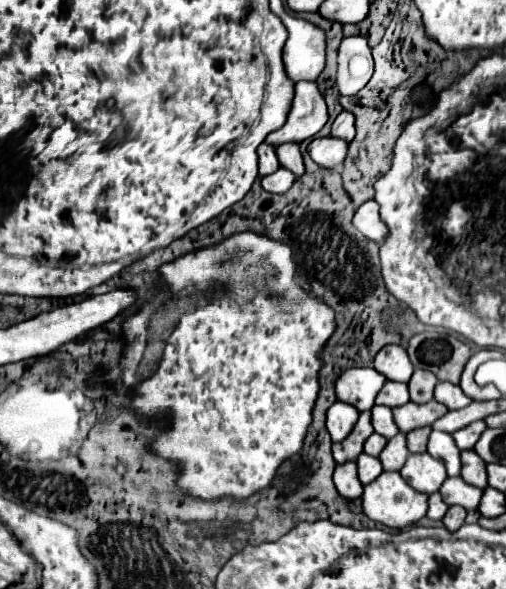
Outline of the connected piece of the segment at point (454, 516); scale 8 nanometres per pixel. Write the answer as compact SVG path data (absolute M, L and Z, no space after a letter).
M451 506L449 510L447 510L447 514L443 516L443 524L445 524L445 528L447 530L451 530L451 532L455 532L457 528L461 528L463 524L465 524L465 508L463 506Z

